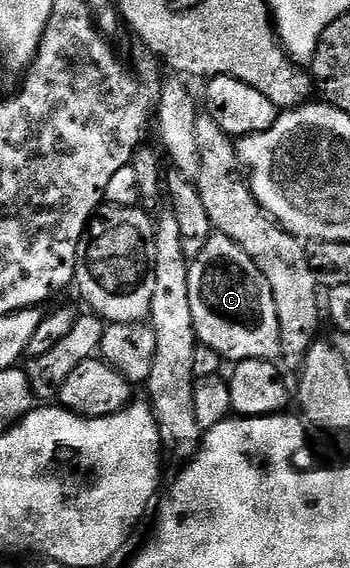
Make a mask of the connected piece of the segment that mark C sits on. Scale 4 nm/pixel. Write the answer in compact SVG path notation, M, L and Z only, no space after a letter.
M220 234L210 236L199 258L190 263L187 290L191 294L191 318L195 322L198 341L211 346L211 350L215 350L222 361L257 359L273 362L280 357L279 314L275 314L271 286L267 286L267 278L263 278L259 266L255 266L255 262L243 254L241 247L231 237Z

